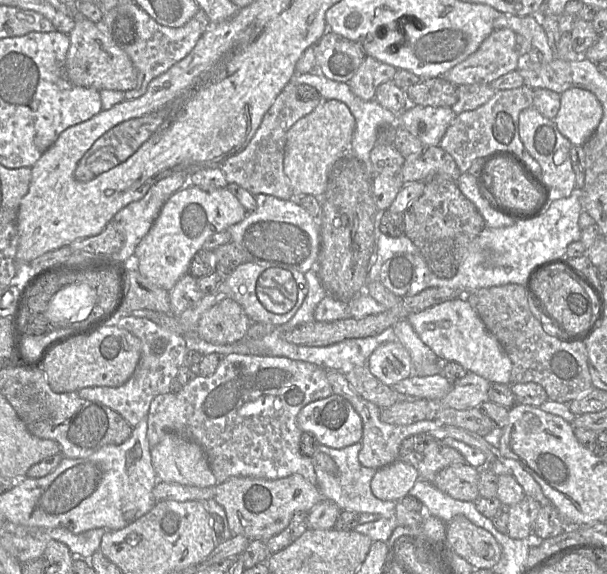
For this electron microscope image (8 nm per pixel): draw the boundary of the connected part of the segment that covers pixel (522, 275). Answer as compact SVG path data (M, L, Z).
M575 187L569 197L555 196L547 209L535 218L516 221L507 227L484 227L480 234L468 244L457 272L451 278L438 278L433 275L415 245L406 236L392 238L381 233L379 239L376 240L375 237L375 248L368 280L380 281L380 271L383 264L395 254L408 253L414 258L415 279L407 291L407 296L415 296L428 288L447 287L465 295L480 288L506 284L518 284L524 287L536 268L554 260L567 258L568 245L580 241L579 217L582 211L581 193Z

